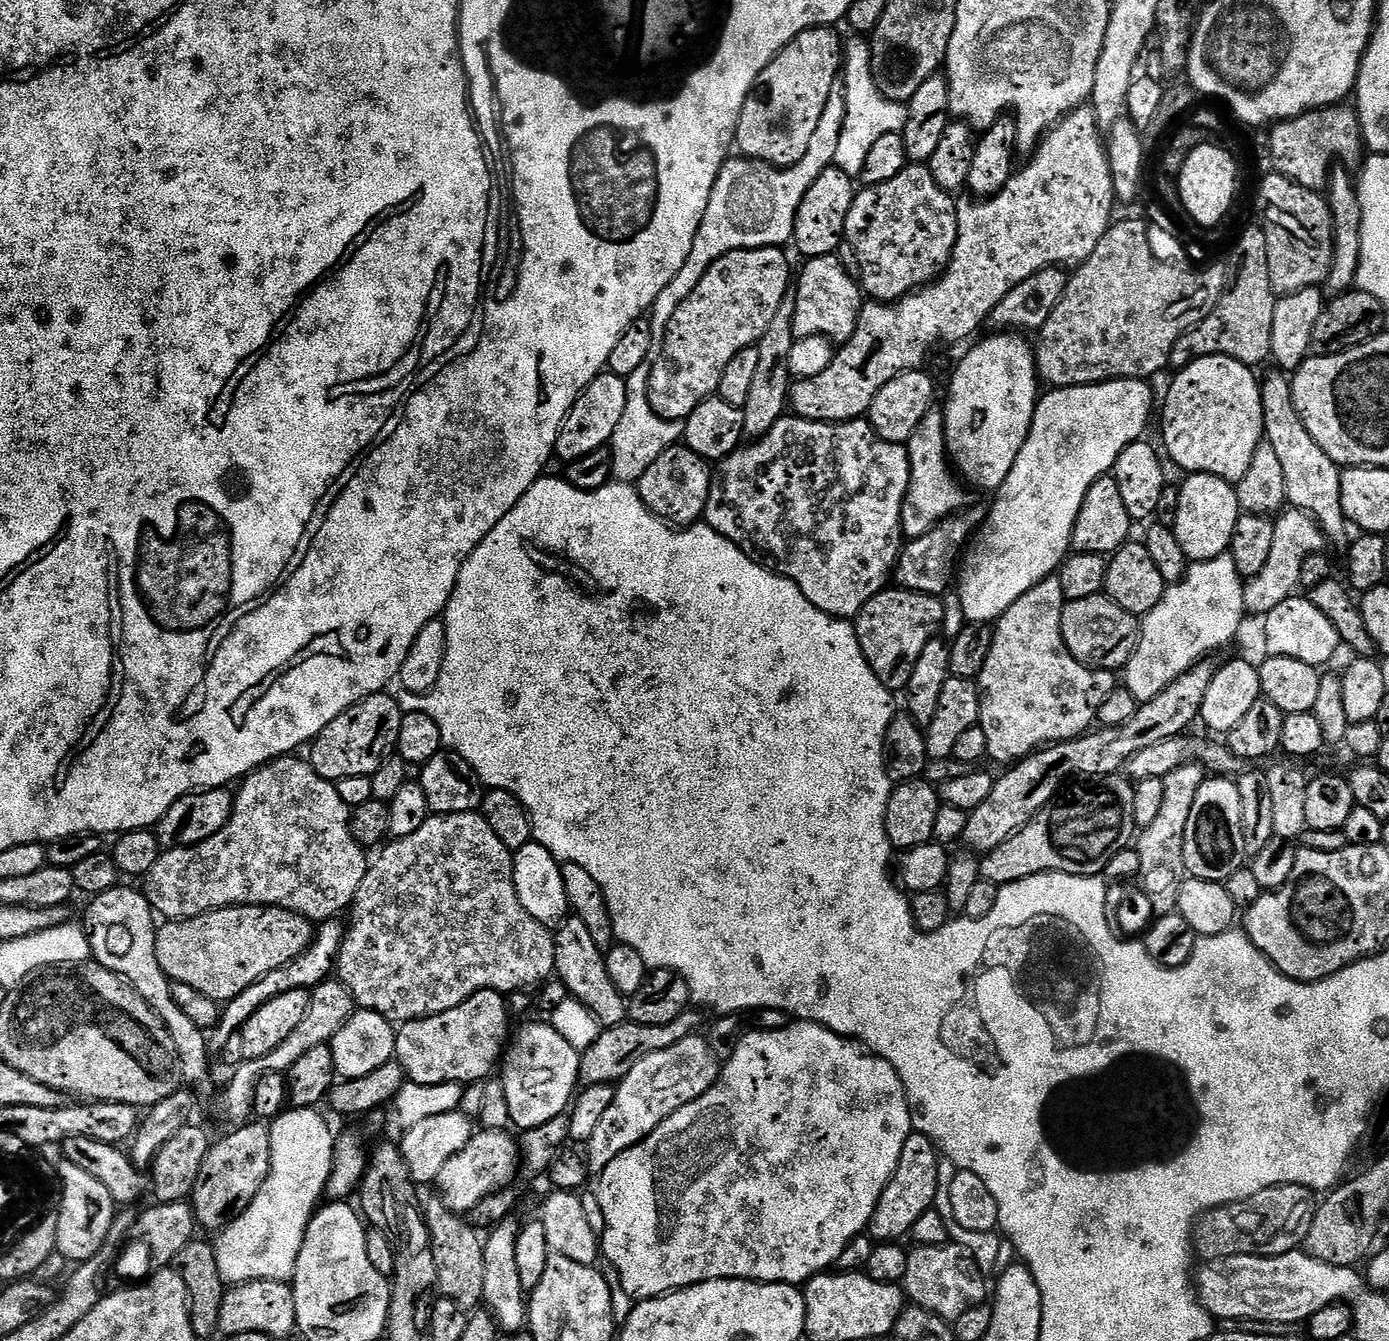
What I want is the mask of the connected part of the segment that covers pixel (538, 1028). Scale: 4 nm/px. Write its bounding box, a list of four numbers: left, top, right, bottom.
[502,1023,580,1130]

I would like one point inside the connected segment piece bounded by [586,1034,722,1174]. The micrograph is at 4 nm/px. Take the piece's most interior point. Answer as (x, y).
(665, 1081)

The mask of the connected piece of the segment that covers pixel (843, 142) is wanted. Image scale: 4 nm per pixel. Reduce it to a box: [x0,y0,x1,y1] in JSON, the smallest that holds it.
[834,38,908,178]

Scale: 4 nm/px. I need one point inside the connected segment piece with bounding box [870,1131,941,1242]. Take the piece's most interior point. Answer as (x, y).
(911, 1191)

